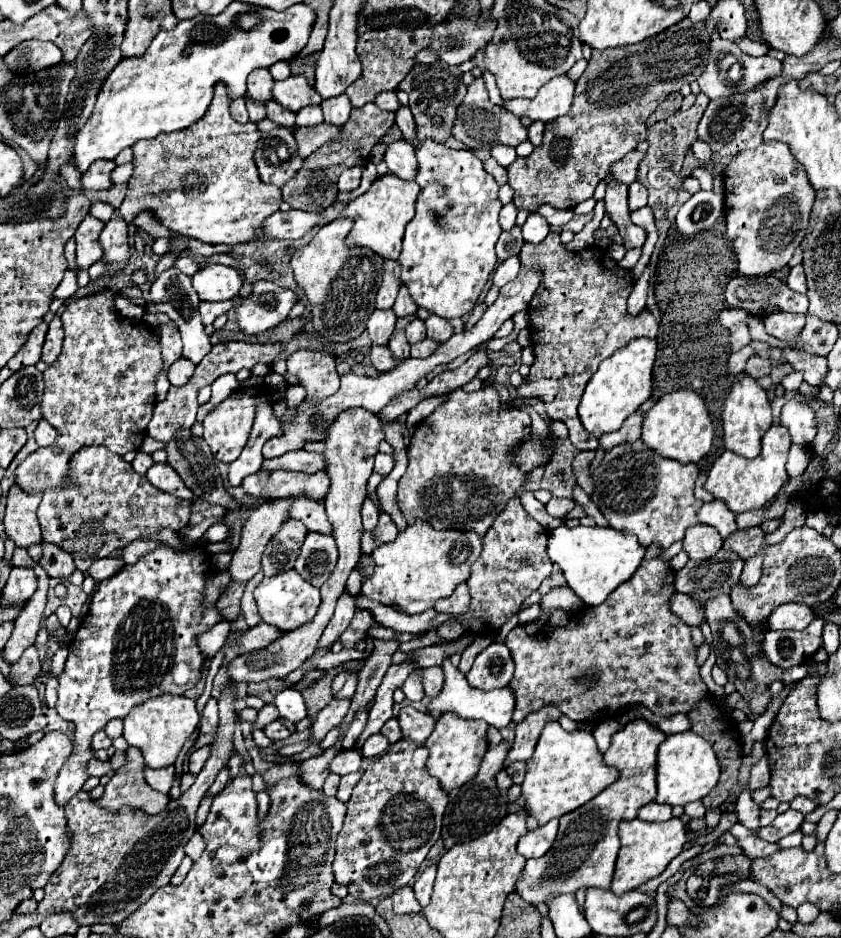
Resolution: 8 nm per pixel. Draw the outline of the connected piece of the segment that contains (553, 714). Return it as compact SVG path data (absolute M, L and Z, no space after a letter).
M545 705L543 709L539 709L539 713L529 713L521 723L517 723L515 741L505 759L505 767L513 761L527 761L533 755L533 749L537 745L543 725L549 719L559 719L559 715L561 713L559 713L559 709L555 709L555 705Z

